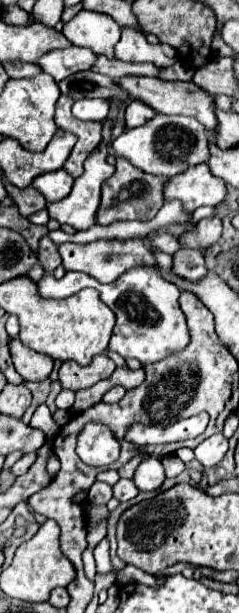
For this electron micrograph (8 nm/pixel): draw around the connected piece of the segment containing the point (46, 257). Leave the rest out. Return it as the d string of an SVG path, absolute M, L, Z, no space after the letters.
M43 237L39 241L37 257L39 257L39 263L43 265L43 269L49 273L53 273L61 265L61 255L57 253L57 245L49 237Z

